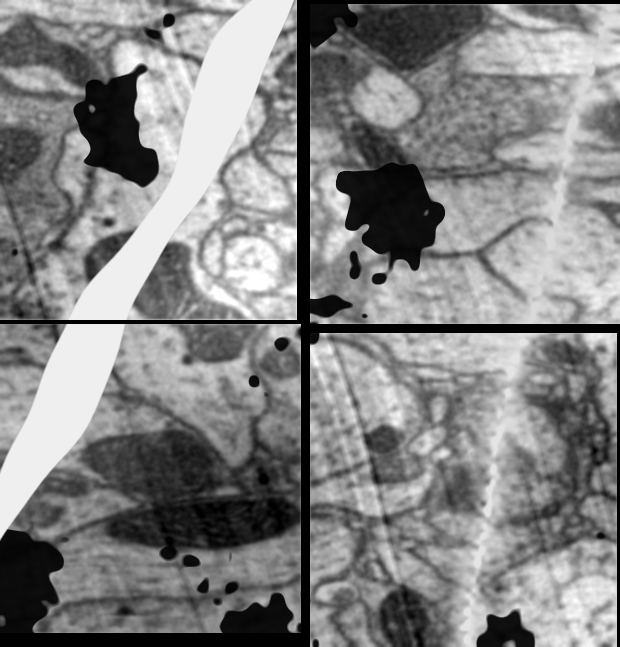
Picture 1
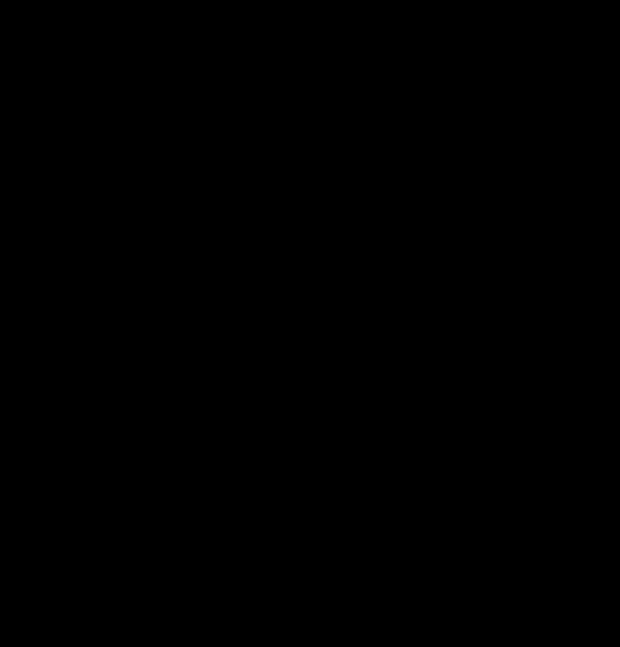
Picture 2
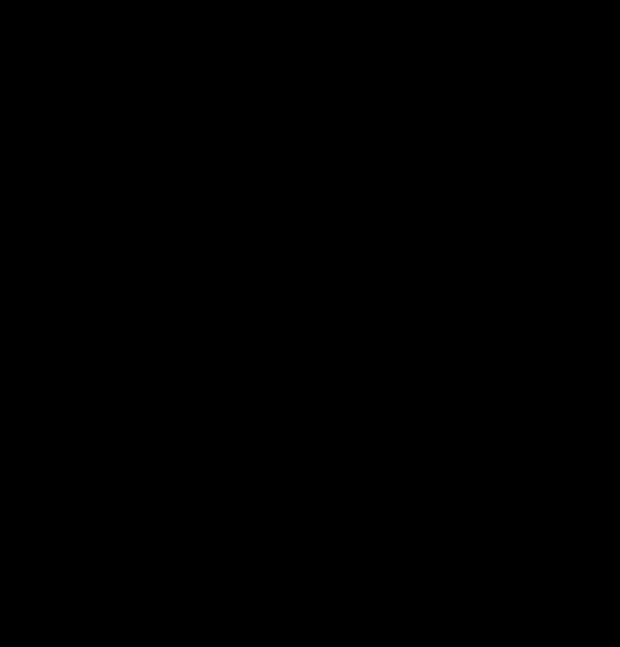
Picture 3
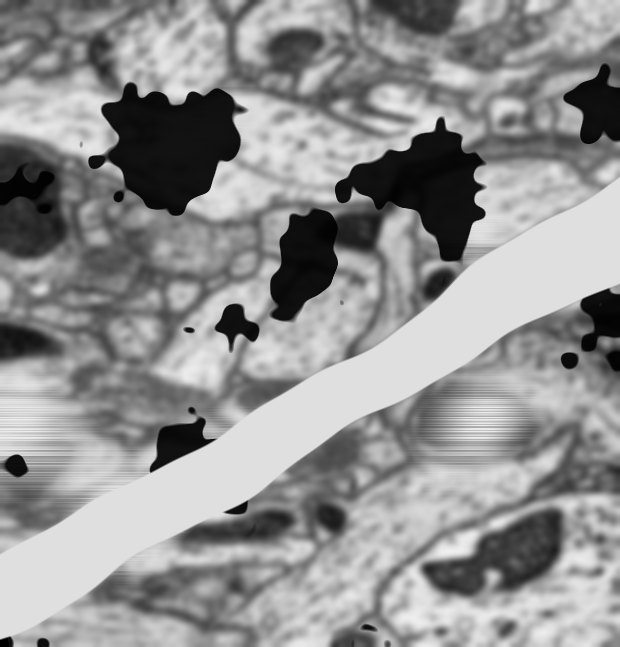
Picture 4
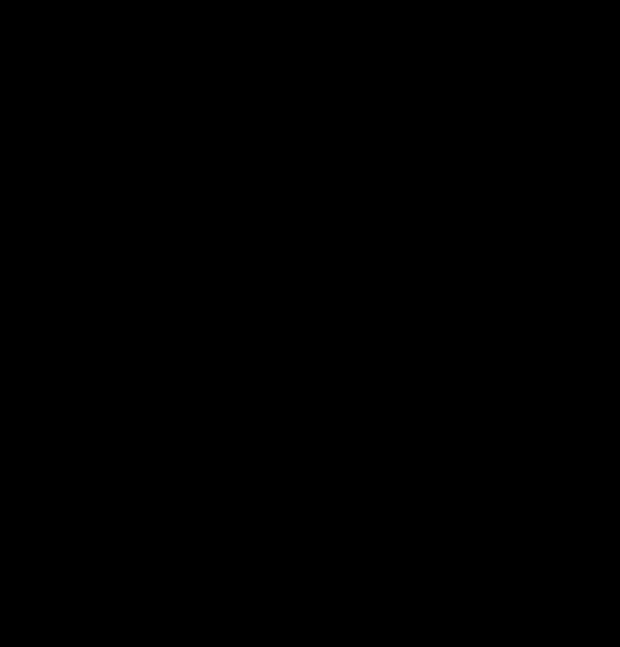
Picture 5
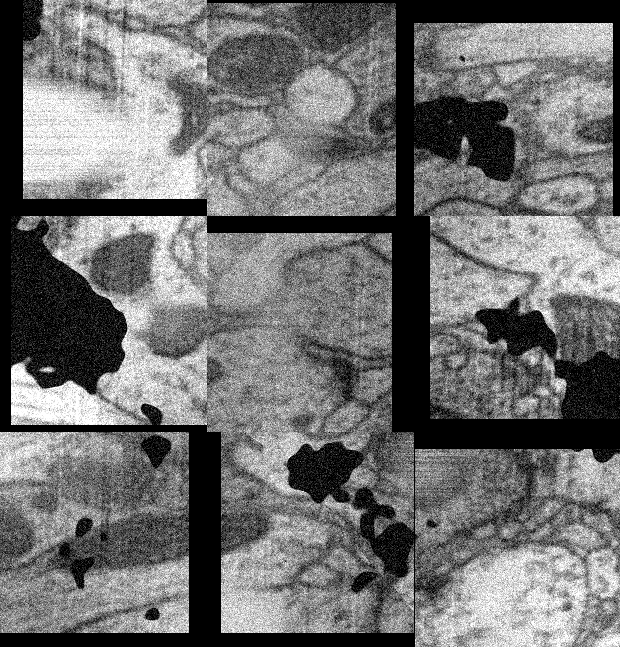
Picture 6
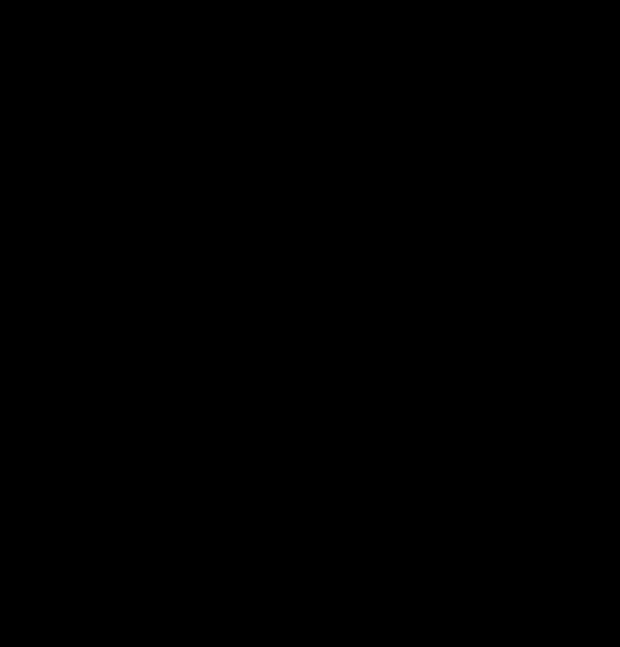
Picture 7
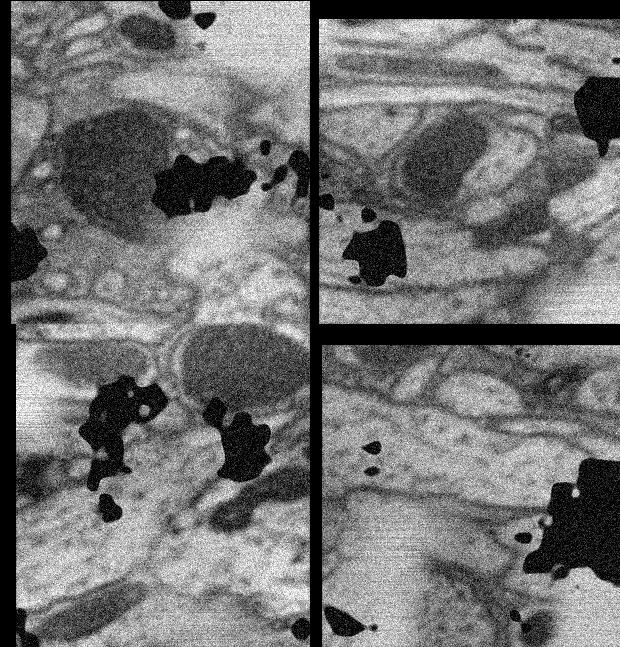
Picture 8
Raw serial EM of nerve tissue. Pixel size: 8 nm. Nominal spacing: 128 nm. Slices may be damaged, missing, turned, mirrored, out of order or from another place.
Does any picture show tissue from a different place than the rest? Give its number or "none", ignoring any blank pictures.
none

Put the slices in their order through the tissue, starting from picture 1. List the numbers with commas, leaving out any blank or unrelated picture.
1, 6, 8, 4

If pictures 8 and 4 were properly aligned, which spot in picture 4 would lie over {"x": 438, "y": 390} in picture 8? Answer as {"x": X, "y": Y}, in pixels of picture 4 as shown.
{"x": 332, "y": 96}

